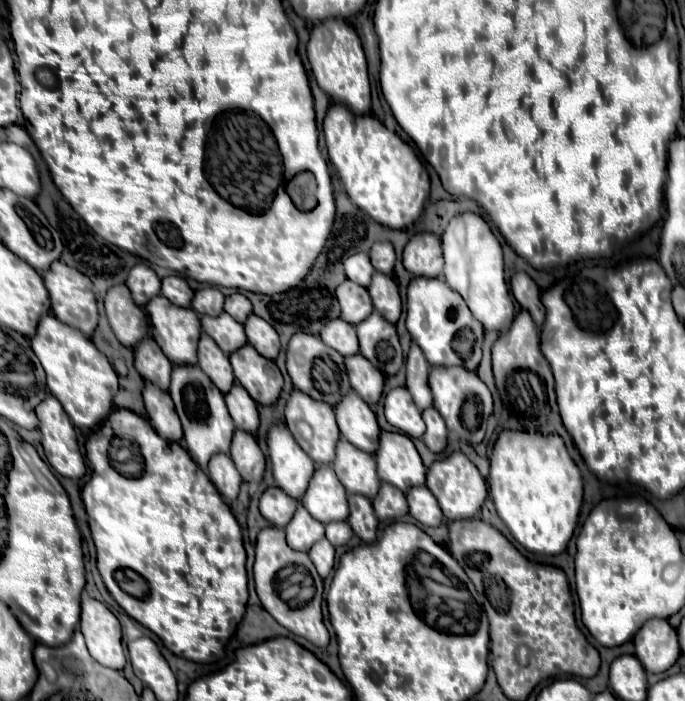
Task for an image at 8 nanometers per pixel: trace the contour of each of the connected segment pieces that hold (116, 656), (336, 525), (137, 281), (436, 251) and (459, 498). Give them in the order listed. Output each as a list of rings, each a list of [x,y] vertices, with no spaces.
[[[82,600],[80,632],[86,638],[90,656],[104,668],[124,670],[126,656],[122,648],[122,628],[118,618],[98,600]]]
[[[332,522],[326,526],[326,538],[332,546],[344,546],[352,538],[352,528],[348,522]]]
[[[140,262],[136,264],[130,274],[128,274],[128,280],[126,280],[126,286],[130,288],[132,292],[132,300],[136,302],[136,306],[144,308],[154,296],[160,294],[160,278],[156,276],[156,272]]]
[[[434,234],[414,236],[404,250],[404,268],[412,276],[436,278],[442,274],[442,242]]]
[[[454,452],[448,458],[434,462],[428,470],[426,486],[428,486],[428,490],[432,490],[432,494],[436,494],[436,500],[440,502],[440,510],[442,510],[444,518],[450,520],[450,522],[452,520],[472,520],[472,518],[476,518],[484,500],[488,498],[486,480],[478,472],[478,468],[460,452]]]

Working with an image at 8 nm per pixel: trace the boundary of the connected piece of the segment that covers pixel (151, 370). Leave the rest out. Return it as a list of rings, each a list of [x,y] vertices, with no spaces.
[[[150,338],[142,340],[136,346],[134,356],[136,356],[136,370],[140,372],[142,380],[148,378],[148,382],[156,382],[156,386],[160,386],[160,390],[168,392],[172,364],[162,354],[162,350],[156,346],[156,342]]]

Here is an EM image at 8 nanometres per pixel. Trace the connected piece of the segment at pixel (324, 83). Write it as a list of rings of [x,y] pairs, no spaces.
[[[326,20],[312,28],[308,40],[308,60],[312,64],[312,74],[322,88],[322,92],[334,102],[342,104],[352,114],[364,116],[370,114],[372,94],[370,94],[370,76],[366,56],[360,44],[358,34],[344,20]]]

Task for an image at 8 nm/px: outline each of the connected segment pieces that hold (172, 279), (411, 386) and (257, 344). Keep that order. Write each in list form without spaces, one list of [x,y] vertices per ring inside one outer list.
[[[168,276],[162,280],[162,296],[180,308],[190,308],[194,292],[182,276]]]
[[[412,344],[406,360],[406,386],[420,412],[428,410],[428,406],[434,406],[428,374],[430,374],[430,364],[426,362],[420,346]]]
[[[250,314],[246,324],[244,324],[246,336],[248,336],[248,344],[254,346],[264,358],[268,360],[276,360],[278,352],[280,352],[280,340],[276,330],[264,322],[262,318],[258,318],[256,314]]]

